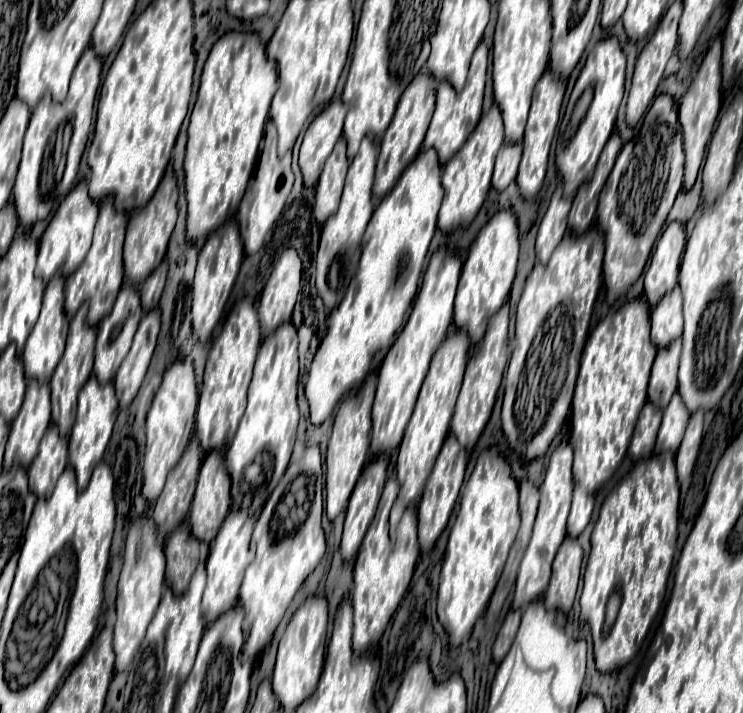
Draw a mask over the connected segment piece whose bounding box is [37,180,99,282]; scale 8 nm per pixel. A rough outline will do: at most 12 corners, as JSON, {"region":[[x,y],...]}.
{"region":[[79,180],[51,216],[37,258],[47,282],[75,272],[99,204]]}

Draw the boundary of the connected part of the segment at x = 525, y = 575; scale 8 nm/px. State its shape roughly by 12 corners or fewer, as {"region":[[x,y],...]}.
{"region":[[561,442],[541,484],[513,606],[539,598],[563,542],[573,450]]}

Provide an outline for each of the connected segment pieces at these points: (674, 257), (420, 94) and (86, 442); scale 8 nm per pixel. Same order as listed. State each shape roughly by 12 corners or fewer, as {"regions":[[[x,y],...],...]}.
{"regions":[[[669,222],[649,258],[645,298],[655,306],[677,284],[685,228]],[[419,72],[381,140],[375,200],[421,150],[437,80]],[[113,384],[79,390],[69,462],[79,490],[101,462],[117,418]]]}

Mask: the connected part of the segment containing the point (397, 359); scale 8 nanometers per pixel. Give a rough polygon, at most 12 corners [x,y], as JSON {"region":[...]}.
{"region":[[435,252],[379,368],[371,454],[399,446],[453,322],[461,256]]}

